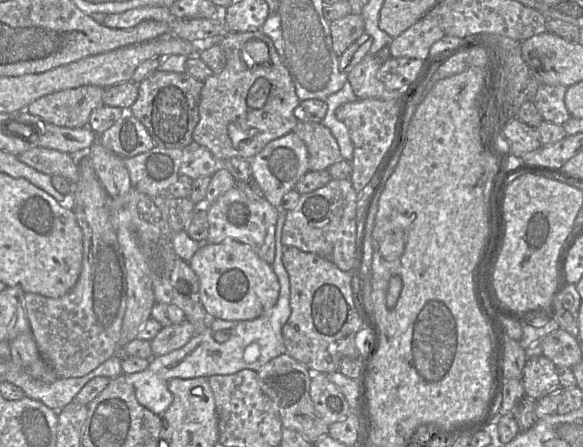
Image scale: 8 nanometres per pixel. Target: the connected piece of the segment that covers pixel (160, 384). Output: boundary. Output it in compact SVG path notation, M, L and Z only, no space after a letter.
M280 209L275 230L275 258L271 264L280 284L277 303L258 318L239 321L234 328L222 330L228 331L228 340L224 343L218 343L213 339L213 334L221 328L217 327L212 332L208 326L202 333L194 335L183 347L162 356L152 357L145 370L126 374L127 380L134 386L135 396L140 405L160 415L173 401L173 395L167 386L172 378L208 378L213 375L231 375L243 369L257 372L270 360L286 353L282 329L291 315L291 308L289 276L282 261L282 230L285 219L286 212Z

